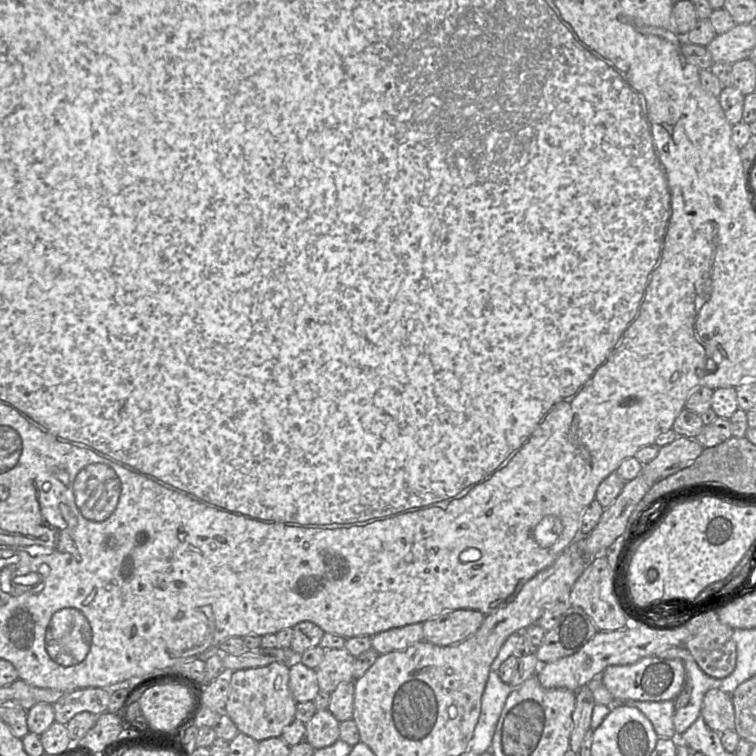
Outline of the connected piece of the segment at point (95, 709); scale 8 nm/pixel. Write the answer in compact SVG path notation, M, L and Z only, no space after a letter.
M82 688L64 693L53 705L54 719L66 725L76 714L90 712L100 715L108 710L110 690Z

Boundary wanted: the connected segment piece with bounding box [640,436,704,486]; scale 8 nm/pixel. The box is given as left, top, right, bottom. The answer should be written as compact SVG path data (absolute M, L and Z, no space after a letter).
M678 436L672 443L659 448L657 456L643 465L640 475L652 486L657 481L690 466L703 449L695 438Z

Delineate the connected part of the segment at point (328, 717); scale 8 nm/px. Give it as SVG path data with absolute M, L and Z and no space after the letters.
M320 709L305 723L305 741L314 749L335 743L339 738L340 722L328 709Z

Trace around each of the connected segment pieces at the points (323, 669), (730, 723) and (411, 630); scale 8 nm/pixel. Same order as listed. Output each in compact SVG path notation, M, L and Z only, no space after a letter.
M343 648L325 650L322 662L315 668L321 691L331 693L341 683L353 679L355 657Z
M718 689L708 690L703 697L700 715L712 731L734 730L734 708L731 695Z
M423 623L389 629L371 637L371 645L379 654L386 654L423 641Z

